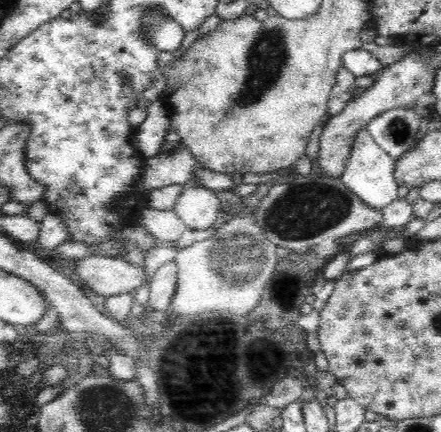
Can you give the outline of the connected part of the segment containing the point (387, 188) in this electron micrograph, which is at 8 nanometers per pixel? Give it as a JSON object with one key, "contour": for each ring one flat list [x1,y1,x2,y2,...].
{"contour":[[367,128,359,130,351,146,351,156,340,178,343,184,367,206,382,210,399,196,397,193,399,185,395,184,393,172,395,172,395,160,374,141]]}

